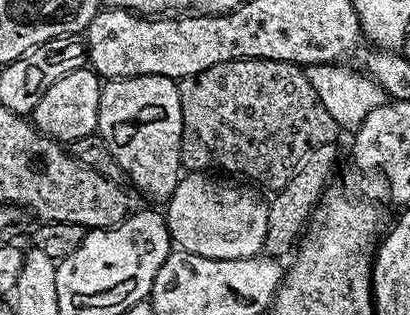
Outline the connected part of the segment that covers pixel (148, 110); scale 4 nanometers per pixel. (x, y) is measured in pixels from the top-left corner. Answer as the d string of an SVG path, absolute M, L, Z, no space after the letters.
M135 76L107 81L100 89L100 109L96 123L104 145L118 162L121 173L140 192L152 200L167 201L174 194L182 175L180 147L182 146L182 102L178 98L178 83L169 76Z

